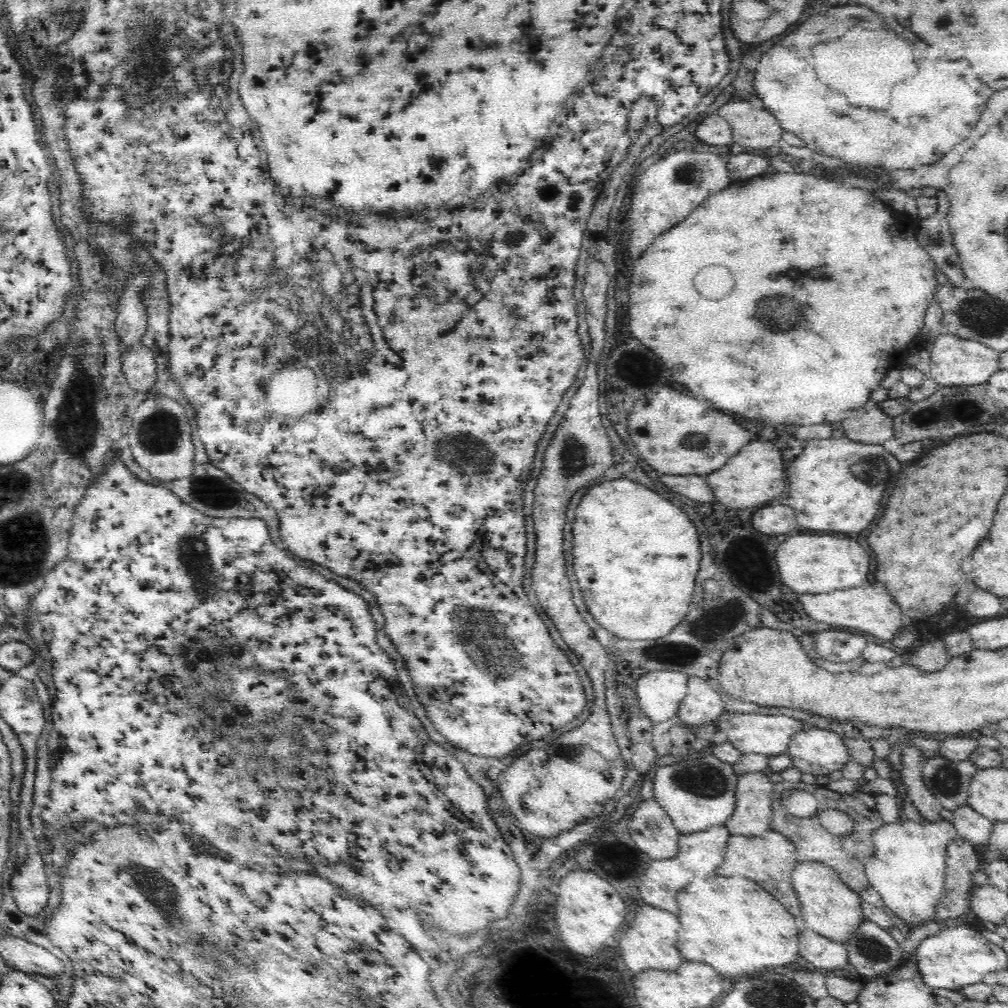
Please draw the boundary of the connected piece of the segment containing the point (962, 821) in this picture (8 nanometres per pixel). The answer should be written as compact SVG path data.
M970 805L956 808L953 811L953 823L959 836L971 840L978 847L986 845L995 821L976 812Z

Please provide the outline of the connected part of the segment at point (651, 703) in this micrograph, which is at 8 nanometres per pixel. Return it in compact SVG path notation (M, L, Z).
M654 670L636 684L636 698L652 724L666 722L676 716L687 692L688 677L674 670Z

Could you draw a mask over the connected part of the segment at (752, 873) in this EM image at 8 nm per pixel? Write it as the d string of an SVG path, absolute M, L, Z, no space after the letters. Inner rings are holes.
M770 830L762 834L762 836L730 835L728 844L726 844L724 862L716 868L715 874L725 877L738 875L757 882L762 888L772 894L776 900L780 901L782 905L786 906L786 911L788 911L788 913L792 914L792 916L796 916L795 920L798 922L798 928L804 930L804 928L802 928L804 921L800 908L800 899L798 899L798 895L796 895L791 881L791 874L794 872L796 865L796 855L794 855L792 842L779 832Z

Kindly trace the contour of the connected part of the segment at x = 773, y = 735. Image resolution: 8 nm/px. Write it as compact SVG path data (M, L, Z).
M724 712L715 722L717 723L718 720L720 720L720 724L718 724L716 732L724 732L726 740L736 747L738 751L766 755L767 757L786 753L792 734L808 728L802 721L786 715L774 716L748 712L746 714L742 712Z

